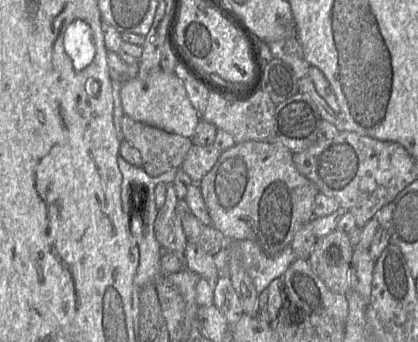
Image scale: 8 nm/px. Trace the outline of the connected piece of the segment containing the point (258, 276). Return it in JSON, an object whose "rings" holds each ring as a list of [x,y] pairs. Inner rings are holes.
{"rings":[[[241,240],[236,243],[242,253],[243,267],[252,278],[258,294],[268,288],[274,279],[282,278],[296,259],[291,245],[277,255],[269,256],[252,240]]]}

